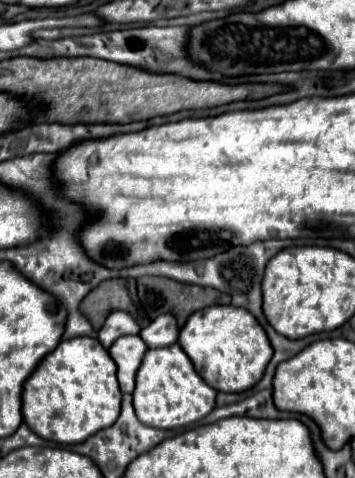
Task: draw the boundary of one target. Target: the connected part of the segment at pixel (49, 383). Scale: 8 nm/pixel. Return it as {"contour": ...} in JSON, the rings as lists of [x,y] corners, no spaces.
{"contour":[[[95,337],[61,341],[33,371],[23,389],[23,419],[39,437],[53,443],[83,443],[99,429],[115,423],[121,411],[117,365]]]}

